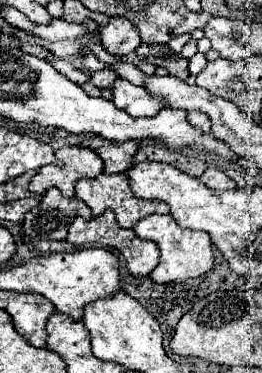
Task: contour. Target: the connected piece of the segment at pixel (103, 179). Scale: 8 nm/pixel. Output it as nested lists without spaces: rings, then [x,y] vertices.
[[[101,173],[95,179],[81,179],[75,185],[75,197],[81,199],[83,203],[87,203],[87,207],[93,211],[93,215],[103,215],[105,209],[113,209],[119,225],[125,229],[133,229],[139,219],[143,219],[151,213],[169,213],[169,207],[163,201],[145,201],[145,199],[135,197],[131,187],[129,187],[129,179],[125,173],[115,173],[115,175]]]

